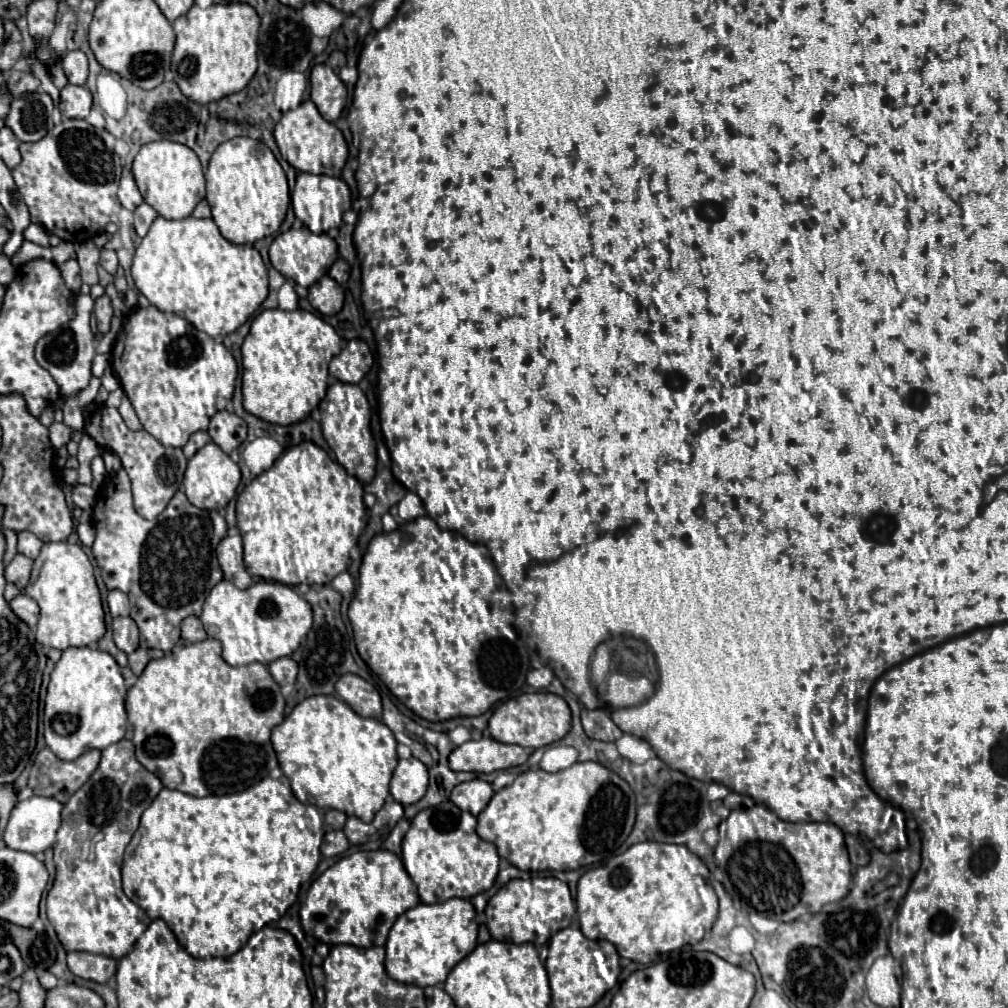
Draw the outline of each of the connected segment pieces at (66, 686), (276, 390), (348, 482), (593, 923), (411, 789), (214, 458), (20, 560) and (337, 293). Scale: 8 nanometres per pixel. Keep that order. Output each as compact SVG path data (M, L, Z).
M72 647L56 663L44 707L44 739L58 759L72 761L88 749L106 749L126 733L126 687L114 657L100 649Z
M304 309L262 311L242 343L244 409L276 425L304 421L326 395L328 363L338 351L342 351L342 339L318 315Z
M300 443L286 449L268 471L258 475L238 495L236 519L244 539L244 563L250 575L284 585L328 585L336 575L348 569L350 551L368 523L362 495L362 483L348 475L342 465L332 461L324 449L314 443Z
M658 841L636 843L622 855L612 857L600 867L588 869L580 877L576 893L580 929L588 939L606 939L614 943L620 957L648 965L662 953L698 943L706 929L714 925L718 917L718 897L708 877L708 867L684 845L668 845Z
M416 757L400 759L390 781L390 795L402 805L412 805L424 797L426 787L428 787L426 765Z
M216 443L204 445L188 461L188 469L186 469L186 475L184 475L184 481L182 481L184 493L190 499L190 503L194 503L194 507L212 509L212 511L218 511L218 513L224 513L226 505L234 499L238 483L240 483L240 467Z
M16 555L4 569L6 581L14 583L18 589L24 589L28 579L30 579L30 571L32 571L32 559L24 557L24 555Z
M324 275L318 283L314 283L310 289L308 301L310 305L320 311L322 315L336 315L342 309L344 303L344 289L328 275Z

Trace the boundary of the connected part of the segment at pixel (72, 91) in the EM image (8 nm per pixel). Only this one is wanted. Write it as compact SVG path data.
M66 85L60 91L60 111L64 117L86 119L92 107L92 93L88 87L80 85Z

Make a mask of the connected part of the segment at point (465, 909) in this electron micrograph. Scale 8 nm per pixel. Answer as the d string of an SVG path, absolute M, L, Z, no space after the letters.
M448 899L436 905L420 903L418 907L400 915L394 927L390 929L386 941L388 977L422 989L444 983L452 967L476 947L478 925L474 921L474 915L476 911L466 899Z

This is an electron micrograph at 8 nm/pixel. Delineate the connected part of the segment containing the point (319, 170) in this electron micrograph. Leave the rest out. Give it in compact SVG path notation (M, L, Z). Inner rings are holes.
M304 101L296 109L284 113L282 119L276 123L274 137L276 137L282 159L286 159L294 169L302 173L340 177L340 171L348 159L348 147L342 137L342 131L336 125L328 123L318 113L312 101Z

